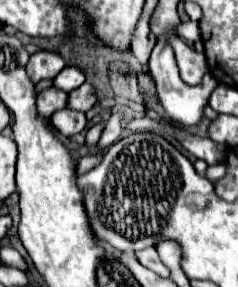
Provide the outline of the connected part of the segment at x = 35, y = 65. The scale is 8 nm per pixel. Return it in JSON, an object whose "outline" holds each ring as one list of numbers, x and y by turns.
{"outline":[[40,51,30,57,28,73,34,83,42,79,54,79,62,67,66,67,66,61,56,53,56,51]]}

